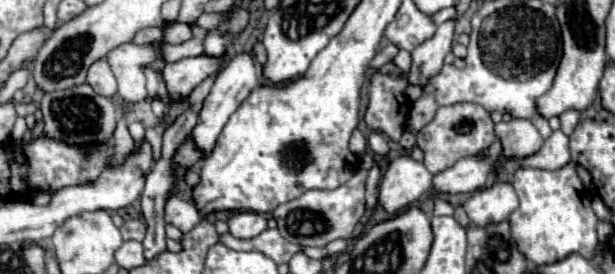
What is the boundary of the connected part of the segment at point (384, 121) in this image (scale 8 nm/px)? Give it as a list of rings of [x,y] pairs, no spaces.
[[[376,71],[370,77],[368,87],[368,107],[364,113],[364,123],[372,131],[388,135],[392,141],[400,141],[410,113],[410,99],[406,97],[408,79],[392,77]]]

